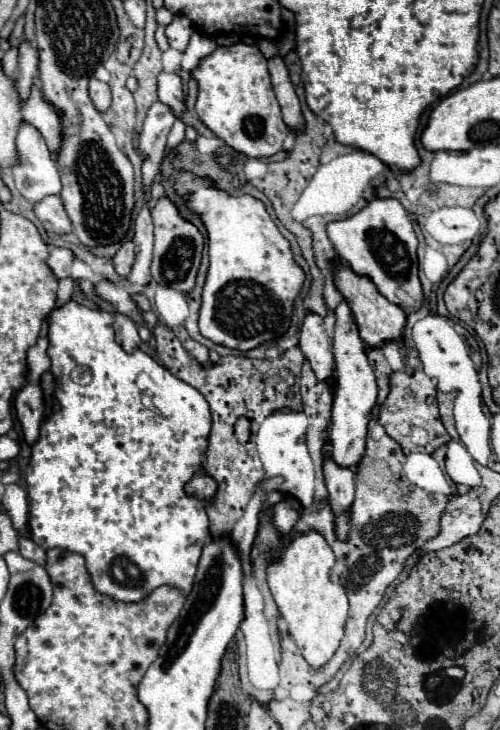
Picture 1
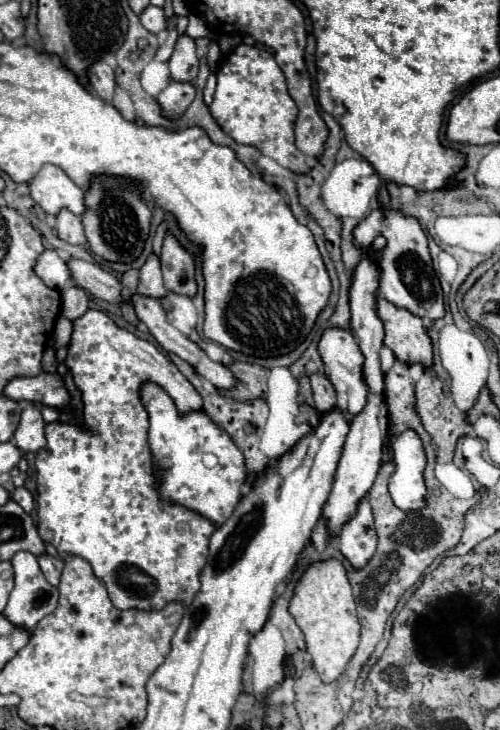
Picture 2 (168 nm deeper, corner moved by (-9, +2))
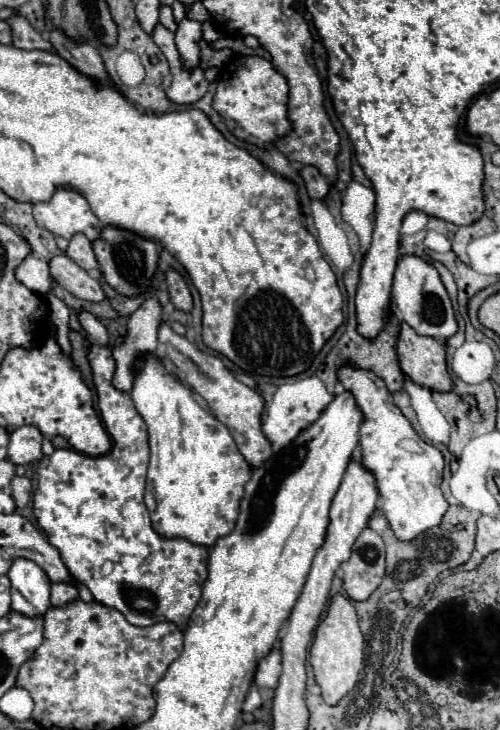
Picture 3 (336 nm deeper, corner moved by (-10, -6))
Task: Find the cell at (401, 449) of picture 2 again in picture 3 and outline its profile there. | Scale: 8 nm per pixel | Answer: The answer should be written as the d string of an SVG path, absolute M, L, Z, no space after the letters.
M347 364L347 368L339 368L339 382L355 396L357 408L363 412L363 424L359 428L361 460L377 478L377 490L385 500L381 506L383 516L399 540L413 540L417 534L437 526L449 508L439 490L443 456L433 444L419 438L409 420L393 404L383 380L373 372L363 372L363 368L351 368Z

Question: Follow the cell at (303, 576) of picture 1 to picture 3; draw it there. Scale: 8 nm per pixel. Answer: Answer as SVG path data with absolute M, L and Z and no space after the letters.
M335 594L331 598L325 618L315 628L309 658L311 658L315 680L321 686L321 696L327 704L337 704L357 684L359 670L363 664L363 634L357 624L355 606L347 596Z

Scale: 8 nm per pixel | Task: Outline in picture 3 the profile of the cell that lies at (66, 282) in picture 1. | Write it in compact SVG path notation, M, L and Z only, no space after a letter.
M81 310L79 312L79 324L83 326L83 330L87 332L87 336L91 338L91 340L95 340L97 344L107 344L107 330L105 330L105 326L91 314L91 312L87 312L87 310Z

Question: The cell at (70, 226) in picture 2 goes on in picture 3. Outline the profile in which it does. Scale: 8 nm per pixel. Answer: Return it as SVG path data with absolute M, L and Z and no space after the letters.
M75 234L69 240L67 256L71 260L75 260L83 270L97 272L97 260L95 260L95 254L93 254L93 248L91 248L91 240L87 240L83 234Z

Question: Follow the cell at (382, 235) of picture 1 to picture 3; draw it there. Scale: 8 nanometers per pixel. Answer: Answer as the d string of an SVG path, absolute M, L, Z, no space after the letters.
M407 254L399 258L395 276L393 276L391 298L397 304L397 308L401 310L403 322L407 322L417 334L435 336L439 340L445 340L457 332L457 320L455 320L455 312L447 296L447 290L441 284L435 266L429 264L427 260L419 256L407 256Z

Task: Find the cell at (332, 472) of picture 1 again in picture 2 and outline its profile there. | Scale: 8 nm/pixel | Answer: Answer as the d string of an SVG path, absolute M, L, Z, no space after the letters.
M362 500L358 516L354 516L354 520L350 520L346 528L342 528L338 542L340 552L356 570L362 570L370 562L376 552L376 528L368 500Z

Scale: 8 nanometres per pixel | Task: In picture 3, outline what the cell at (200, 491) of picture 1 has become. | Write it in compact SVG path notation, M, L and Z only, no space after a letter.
M147 356L143 372L135 376L135 384L131 388L131 398L137 406L137 412L147 424L149 430L149 446L151 446L151 460L147 470L147 490L145 490L145 506L151 514L153 528L167 536L167 538L185 538L193 544L213 546L217 538L229 534L235 528L239 502L243 498L243 488L251 478L251 466L243 460L233 436L229 434L227 426L215 420L215 416L207 414L173 374L169 374L157 358Z

